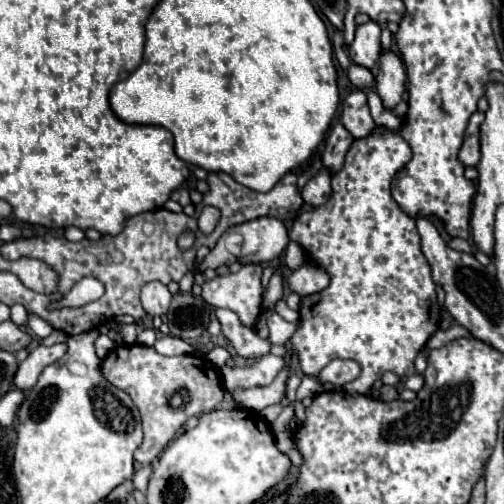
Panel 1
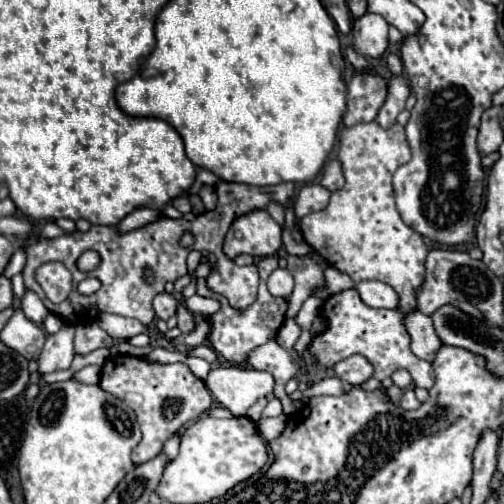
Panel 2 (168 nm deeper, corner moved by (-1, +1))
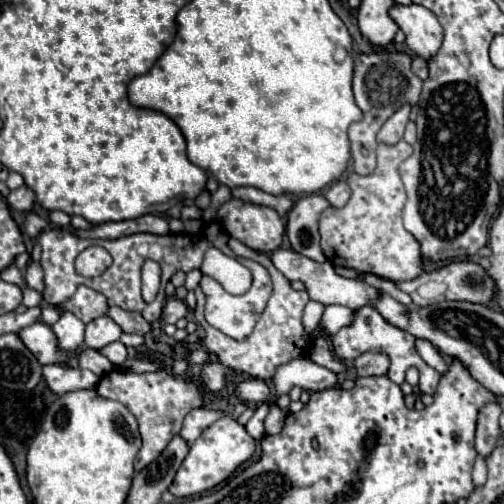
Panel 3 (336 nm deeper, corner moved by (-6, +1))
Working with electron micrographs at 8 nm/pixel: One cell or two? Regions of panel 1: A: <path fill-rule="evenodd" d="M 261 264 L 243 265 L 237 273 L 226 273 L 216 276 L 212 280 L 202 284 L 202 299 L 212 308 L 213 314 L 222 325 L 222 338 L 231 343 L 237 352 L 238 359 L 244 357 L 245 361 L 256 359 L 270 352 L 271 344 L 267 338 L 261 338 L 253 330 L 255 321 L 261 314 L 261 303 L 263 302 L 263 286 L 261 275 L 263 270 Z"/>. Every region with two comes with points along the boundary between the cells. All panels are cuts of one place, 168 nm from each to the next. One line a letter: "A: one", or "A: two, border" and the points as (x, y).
A: two, border (215, 308), (228, 308), (252, 328)

